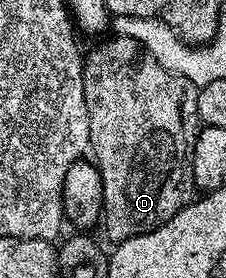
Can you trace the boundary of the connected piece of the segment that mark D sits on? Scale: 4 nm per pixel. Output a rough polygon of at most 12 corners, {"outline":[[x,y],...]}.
{"outline":[[129,38],[83,61],[110,243],[194,201],[199,87]]}

